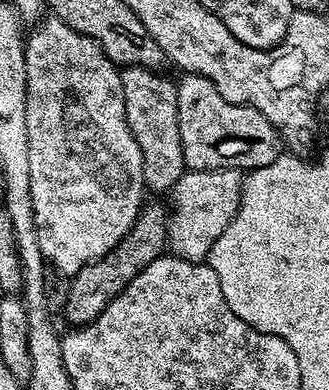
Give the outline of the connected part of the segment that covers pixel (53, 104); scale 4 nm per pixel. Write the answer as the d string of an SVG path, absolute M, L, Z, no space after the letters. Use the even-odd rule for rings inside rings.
M49 17L38 22L33 32L25 39L25 68L27 69L27 158L31 161L31 205L35 209L35 229L39 233L39 249L46 264L53 267L64 277L71 277L91 261L111 253L119 241L133 227L137 215L141 212L143 200L147 195L143 177L143 153L139 153L139 144L131 137L131 125L127 125L127 113L123 105L123 85L118 64L109 60L99 49L99 45L90 35L71 29L59 18Z

